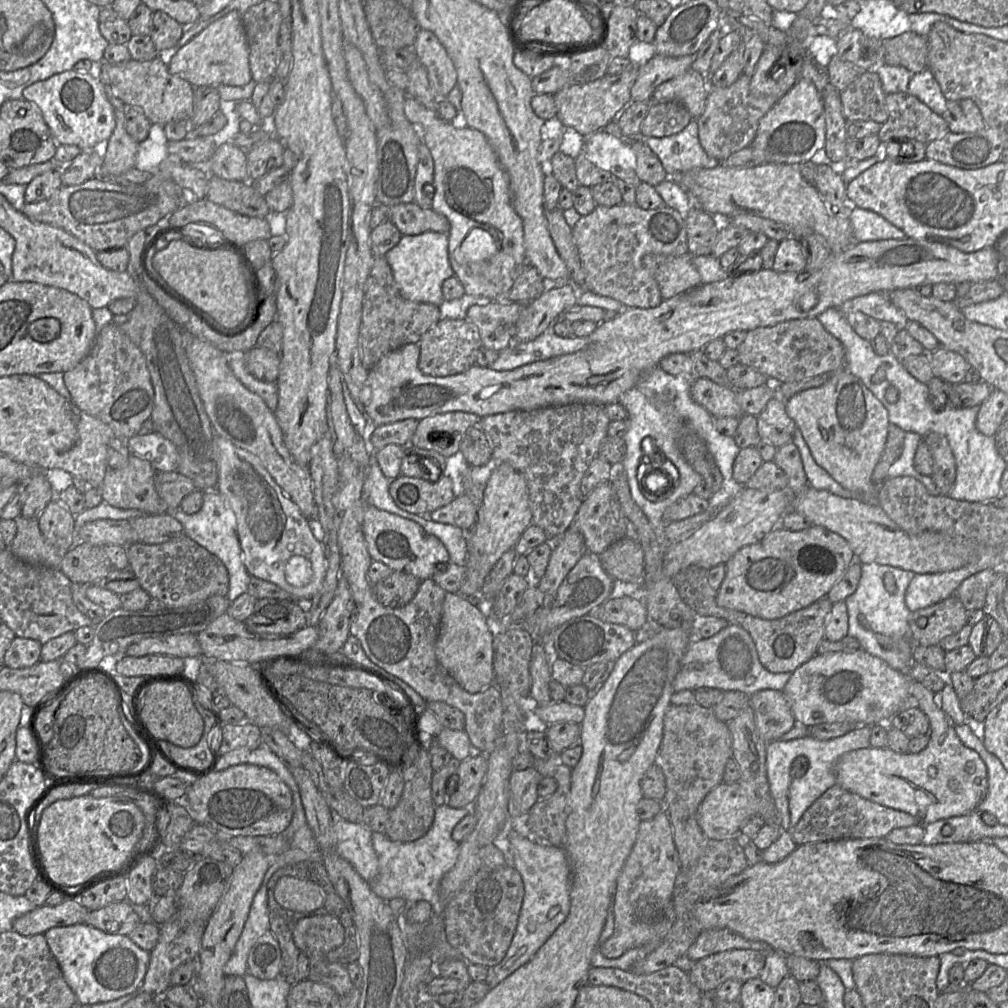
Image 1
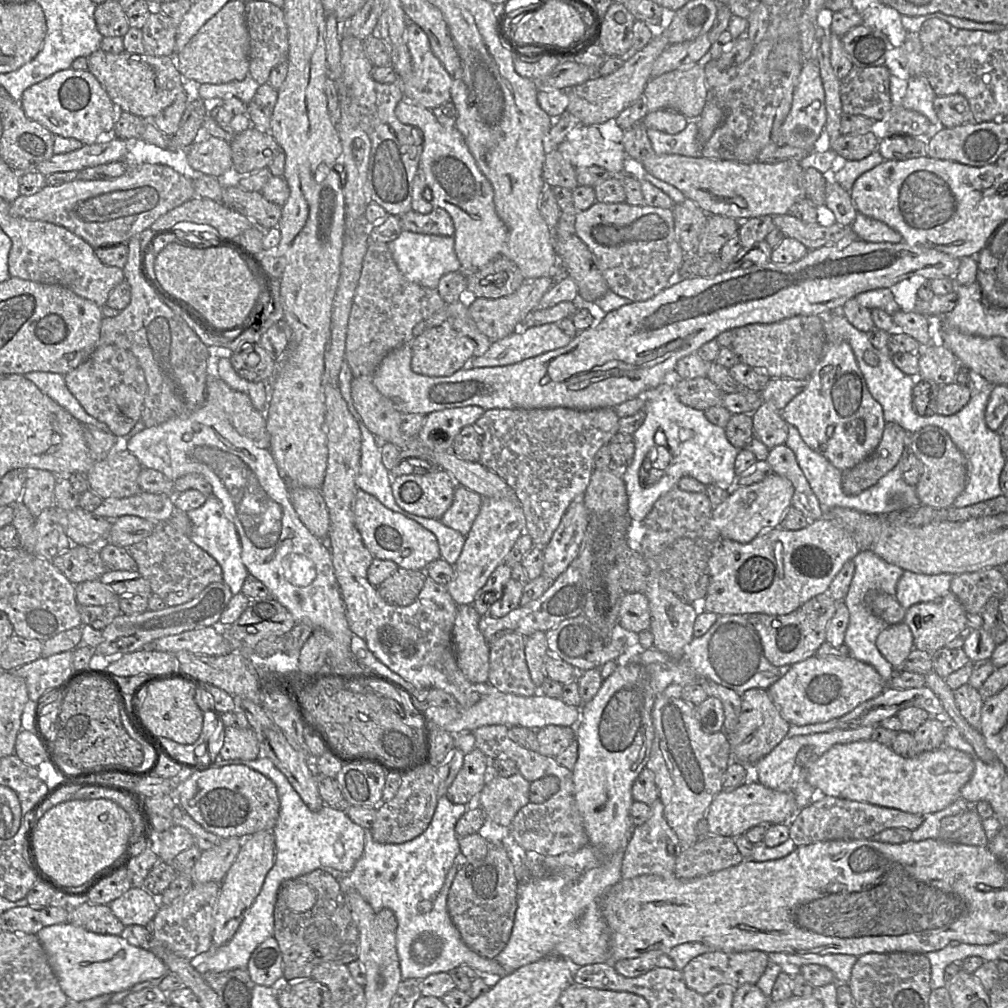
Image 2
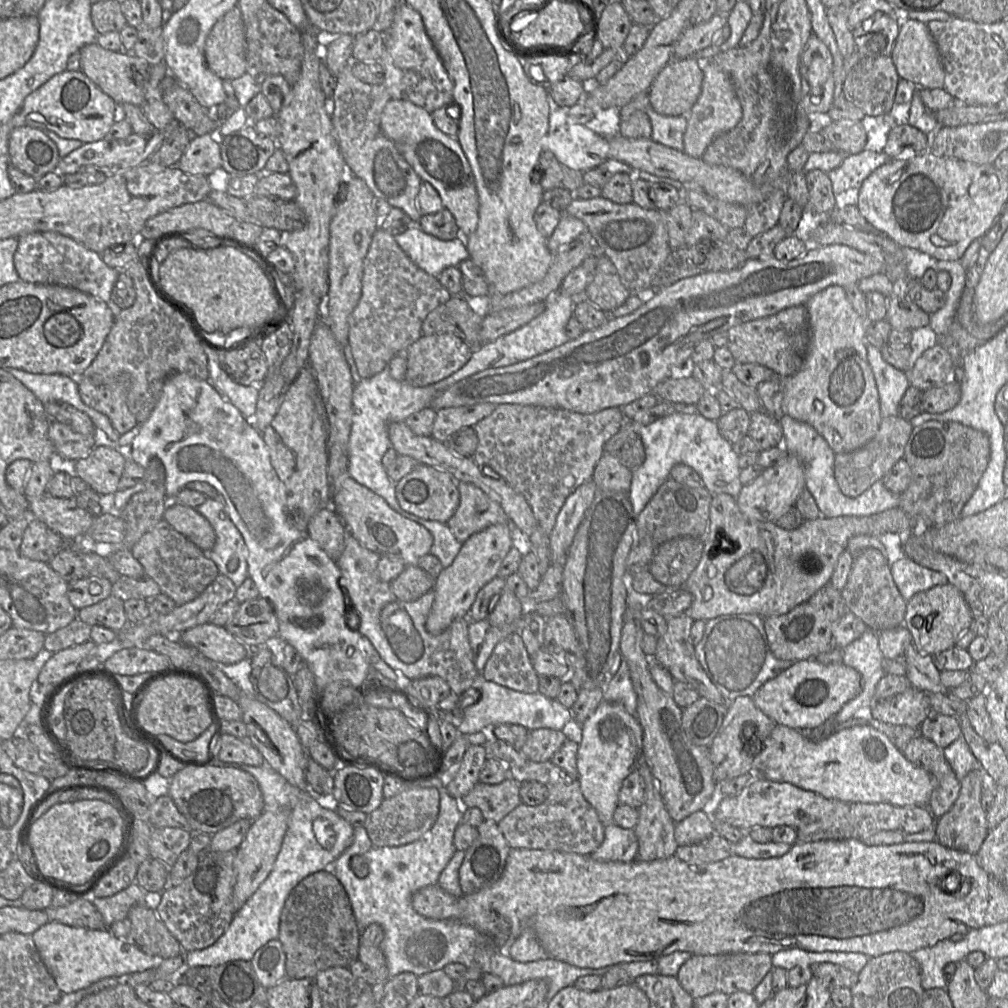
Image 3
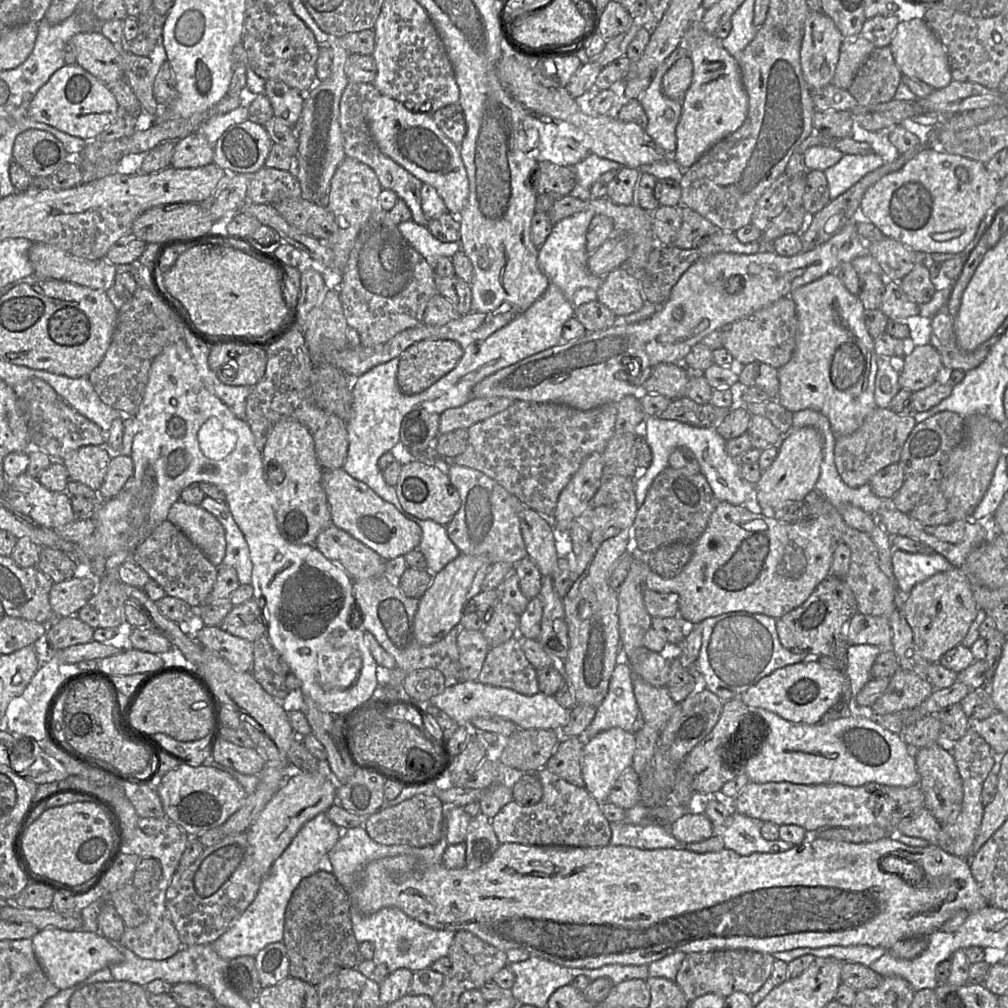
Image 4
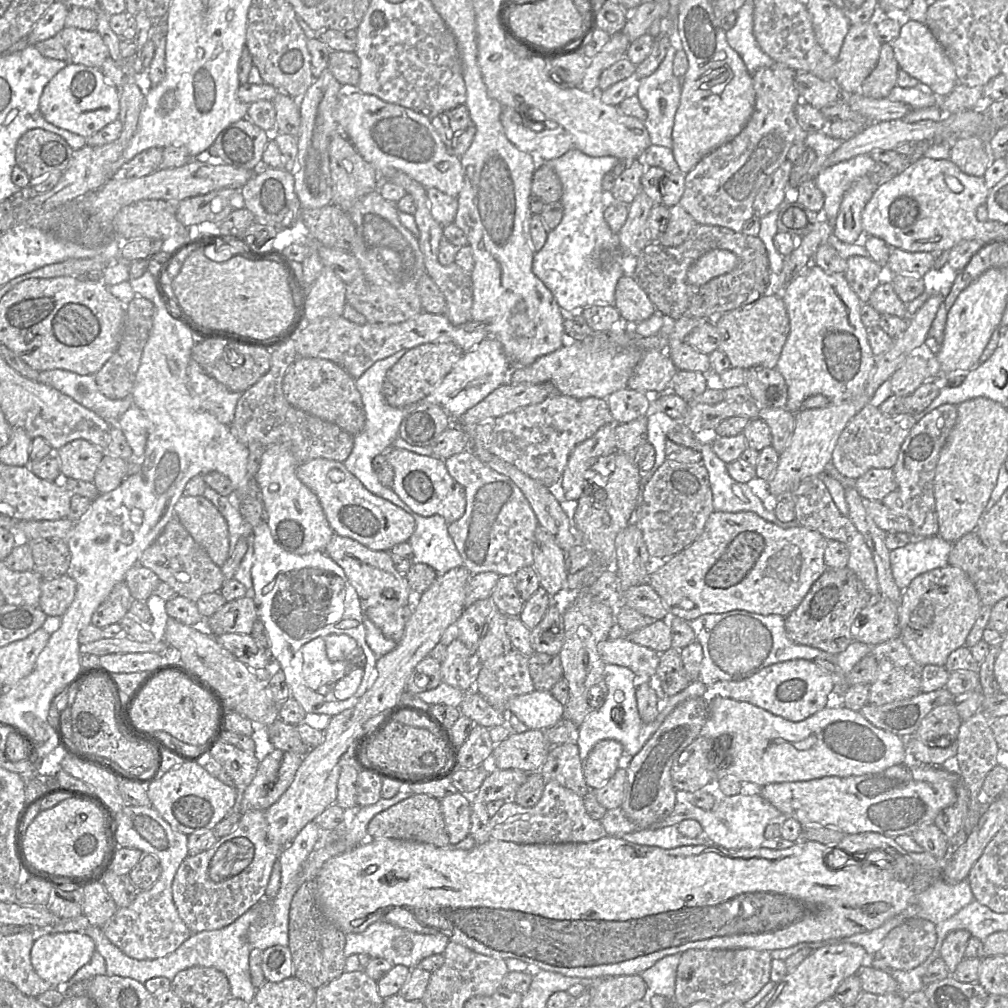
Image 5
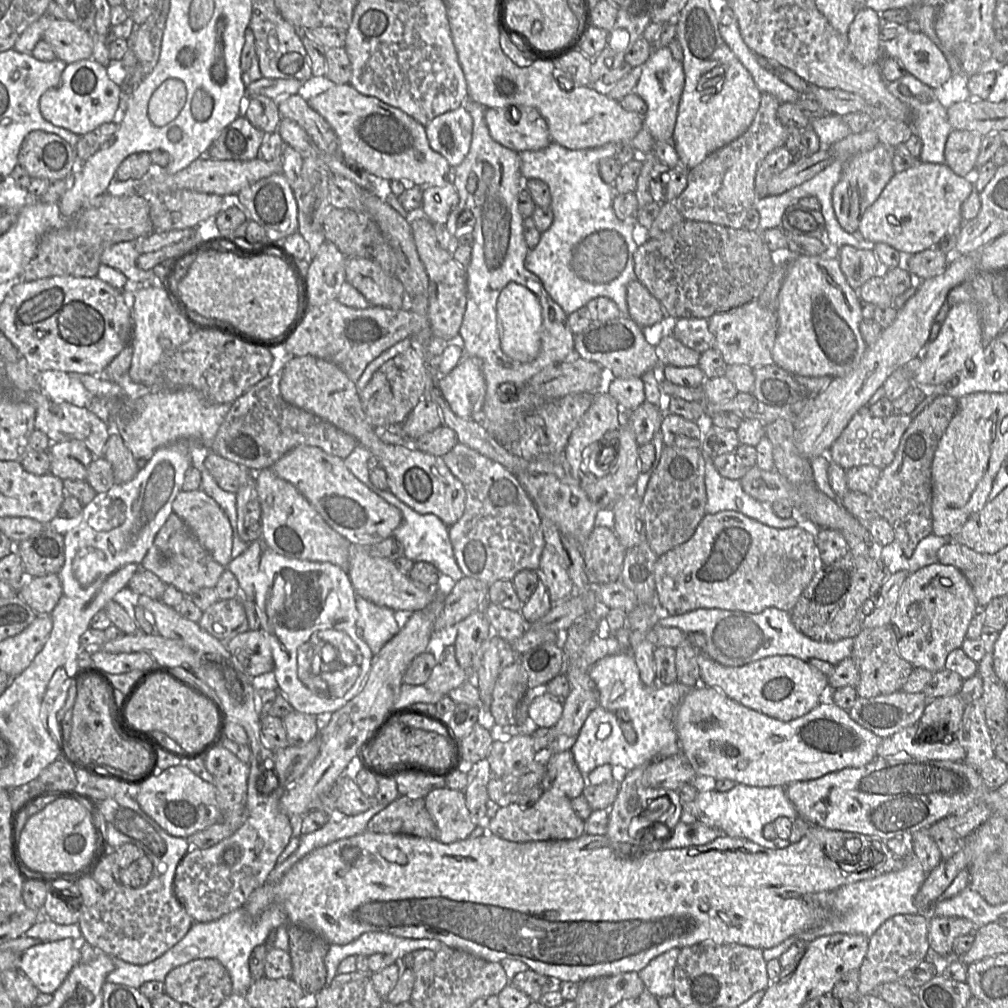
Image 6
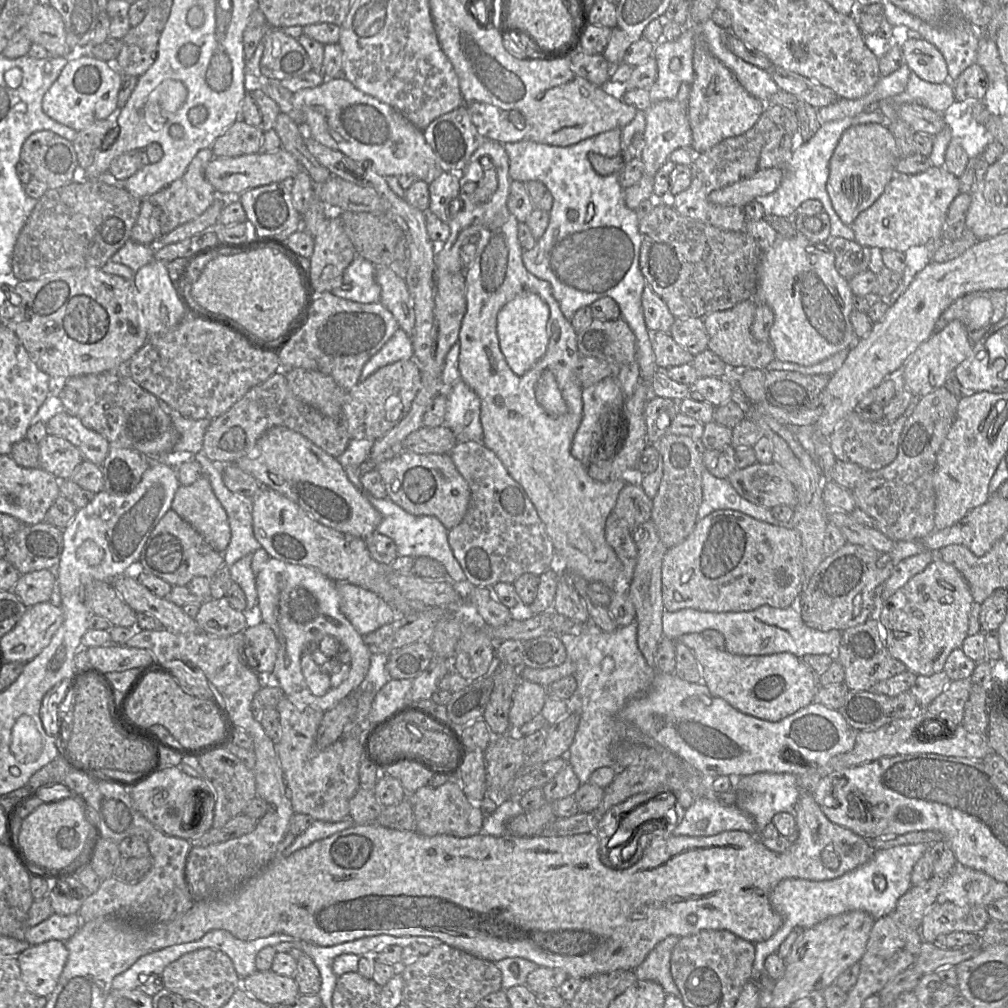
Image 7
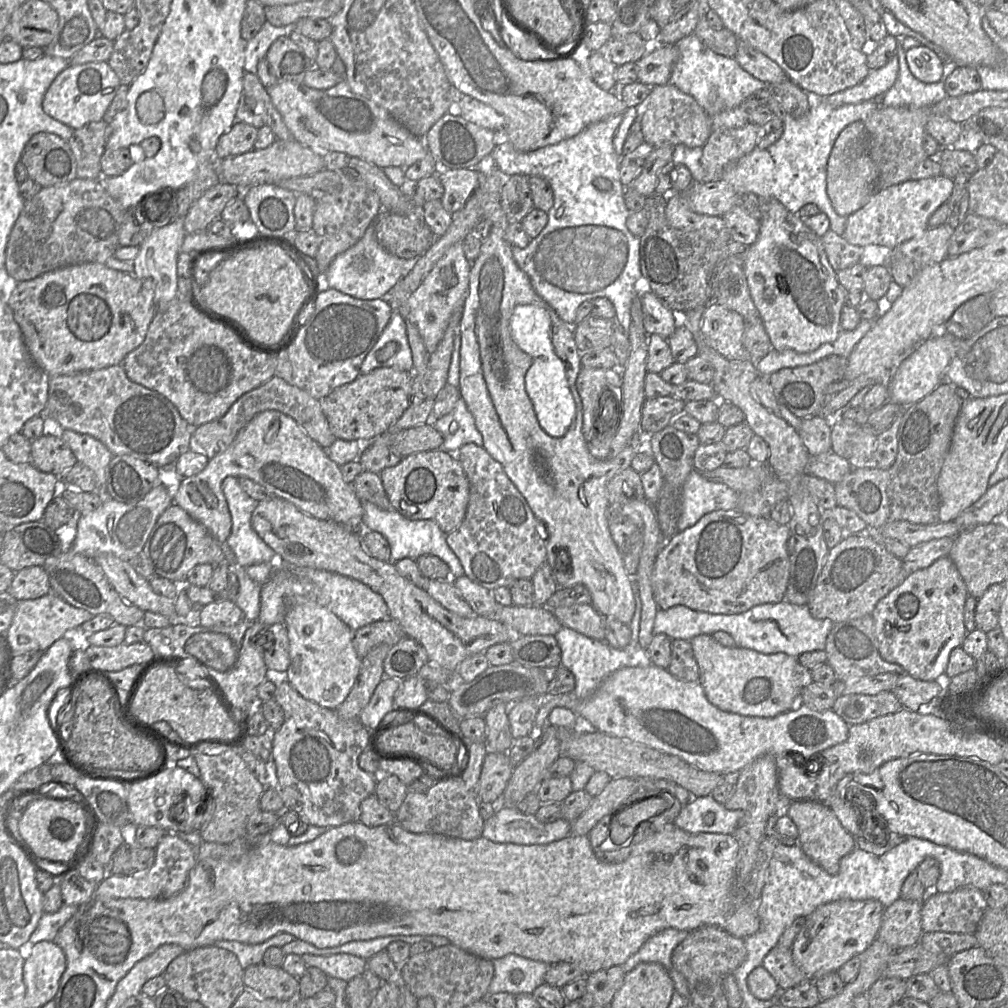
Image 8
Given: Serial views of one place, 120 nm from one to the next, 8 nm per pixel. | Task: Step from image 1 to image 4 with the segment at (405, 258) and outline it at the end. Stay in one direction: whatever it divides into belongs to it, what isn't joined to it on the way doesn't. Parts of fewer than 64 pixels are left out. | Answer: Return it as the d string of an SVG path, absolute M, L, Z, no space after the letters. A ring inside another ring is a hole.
M413 219L397 225L409 244L416 249L434 269L437 261L445 256L452 258L461 250L459 242L442 242L429 231L426 226L419 225Z

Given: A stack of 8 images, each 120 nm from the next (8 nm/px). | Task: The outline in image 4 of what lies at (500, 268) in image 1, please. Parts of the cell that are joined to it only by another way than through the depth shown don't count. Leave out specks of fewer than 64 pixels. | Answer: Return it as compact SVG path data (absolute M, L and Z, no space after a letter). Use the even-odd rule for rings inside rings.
M382 95L369 108L367 122L382 153L423 183L433 186L445 202L448 212L455 216L461 213L468 200L469 182L460 146L443 134L432 115L409 110L403 103Z

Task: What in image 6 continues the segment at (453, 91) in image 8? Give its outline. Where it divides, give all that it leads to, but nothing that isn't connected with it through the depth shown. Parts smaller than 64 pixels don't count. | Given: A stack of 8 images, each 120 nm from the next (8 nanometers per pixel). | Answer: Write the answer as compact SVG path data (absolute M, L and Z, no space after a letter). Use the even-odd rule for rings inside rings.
M510 105L485 109L490 136L504 147L518 153L526 150L537 151L552 142L548 127L534 125L540 117L540 113L530 106ZM515 112L519 114L518 122L514 122Z

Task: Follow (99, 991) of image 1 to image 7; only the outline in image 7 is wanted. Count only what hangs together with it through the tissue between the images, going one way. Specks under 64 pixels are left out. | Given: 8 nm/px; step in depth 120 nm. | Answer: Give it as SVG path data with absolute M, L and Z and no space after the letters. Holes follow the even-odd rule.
M50 940L31 945L17 956L22 980L37 997L48 997L55 990L68 961L65 942Z

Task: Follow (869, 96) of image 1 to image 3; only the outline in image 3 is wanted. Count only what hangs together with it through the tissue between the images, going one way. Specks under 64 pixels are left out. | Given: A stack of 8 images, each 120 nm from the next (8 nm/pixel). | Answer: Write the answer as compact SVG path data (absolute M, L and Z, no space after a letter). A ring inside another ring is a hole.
M891 56L861 58L846 74L843 95L866 115L884 115L893 108L899 79Z

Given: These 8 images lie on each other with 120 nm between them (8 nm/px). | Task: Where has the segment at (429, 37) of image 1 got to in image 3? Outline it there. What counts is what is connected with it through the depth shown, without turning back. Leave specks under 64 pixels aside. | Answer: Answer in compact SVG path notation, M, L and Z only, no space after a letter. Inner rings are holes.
M401 1L390 28L383 34L385 49L380 61L384 67L384 85L392 99L409 100L430 113L453 102L453 83L416 10Z

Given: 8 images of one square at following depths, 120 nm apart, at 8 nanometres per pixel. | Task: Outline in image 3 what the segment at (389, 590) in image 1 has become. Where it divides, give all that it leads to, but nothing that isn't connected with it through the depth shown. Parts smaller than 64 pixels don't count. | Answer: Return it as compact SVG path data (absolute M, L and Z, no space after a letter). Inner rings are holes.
M417 565L406 566L389 585L393 594L403 602L414 602L434 588L434 578Z

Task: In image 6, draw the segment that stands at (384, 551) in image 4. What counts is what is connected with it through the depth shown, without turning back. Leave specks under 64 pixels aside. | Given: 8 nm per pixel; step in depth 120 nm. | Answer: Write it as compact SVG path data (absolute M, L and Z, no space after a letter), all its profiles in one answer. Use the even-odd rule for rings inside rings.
M296 446L269 468L278 477L293 484L324 521L354 545L372 547L391 537L402 522L402 514L397 507L369 490L348 470L341 458L318 447Z

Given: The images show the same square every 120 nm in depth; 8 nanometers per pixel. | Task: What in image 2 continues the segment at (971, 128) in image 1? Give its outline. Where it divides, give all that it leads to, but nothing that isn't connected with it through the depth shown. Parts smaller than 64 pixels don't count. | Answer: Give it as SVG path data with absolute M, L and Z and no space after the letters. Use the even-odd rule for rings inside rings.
M963 95L936 96L933 106L940 124L944 128L974 123L969 103Z

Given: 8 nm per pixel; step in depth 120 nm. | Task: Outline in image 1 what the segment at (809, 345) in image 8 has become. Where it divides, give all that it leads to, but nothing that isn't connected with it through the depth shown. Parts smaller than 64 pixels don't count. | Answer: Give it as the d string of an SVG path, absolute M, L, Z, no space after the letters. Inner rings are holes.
M844 368L834 372L831 378L824 385L801 391L795 394L794 396L792 396L791 398L789 398L788 400L786 400L785 408L788 416L796 423L796 426L798 427L798 429L800 429L803 435L803 438L808 448L810 449L810 452L814 460L816 461L816 463L820 467L822 467L825 471L827 471L830 474L830 476L834 480L836 480L839 484L841 484L844 488L856 494L857 497L867 502L877 503L877 492L878 492L878 486L880 484L875 484L872 481L872 473L884 451L890 423L888 419L887 409L865 386L865 384L858 377L854 376L851 372L849 372L846 368Z

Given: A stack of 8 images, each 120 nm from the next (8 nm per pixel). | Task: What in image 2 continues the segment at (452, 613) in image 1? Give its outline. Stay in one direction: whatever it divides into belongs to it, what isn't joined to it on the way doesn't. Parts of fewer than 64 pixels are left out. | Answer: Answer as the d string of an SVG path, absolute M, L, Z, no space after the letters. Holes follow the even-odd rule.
M459 605L452 631L457 664L473 683L485 683L489 675L491 644L479 629L481 617L473 605Z

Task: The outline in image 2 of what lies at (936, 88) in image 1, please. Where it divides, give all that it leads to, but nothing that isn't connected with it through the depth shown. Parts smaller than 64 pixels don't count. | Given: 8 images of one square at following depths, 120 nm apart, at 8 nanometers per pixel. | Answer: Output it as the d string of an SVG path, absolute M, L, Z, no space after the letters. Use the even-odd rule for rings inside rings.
M911 76L908 80L902 106L905 109L921 113L935 128L944 128L934 110L933 101L935 97L936 94L925 76Z

